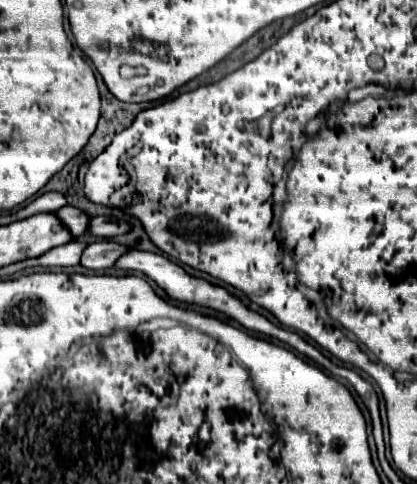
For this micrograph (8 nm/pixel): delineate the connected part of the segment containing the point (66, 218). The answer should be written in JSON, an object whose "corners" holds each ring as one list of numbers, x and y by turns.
{"corners":[[66,205,66,207,58,209,56,215,60,217,60,221,64,221,64,225,68,225,68,231,74,237,80,237,80,235,84,235,88,231,90,217,84,211,80,211,80,209,72,207,72,205]]}

